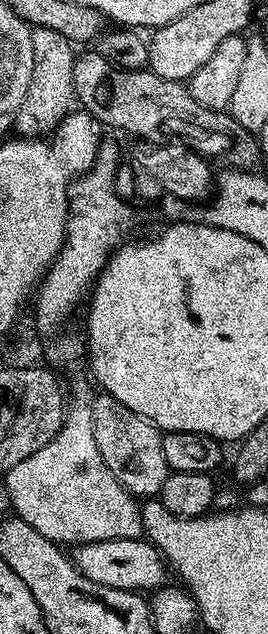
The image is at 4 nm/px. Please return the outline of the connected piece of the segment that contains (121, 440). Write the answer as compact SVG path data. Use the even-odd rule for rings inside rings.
M100 394L92 401L94 414L94 442L98 442L98 454L106 462L114 477L136 498L156 498L162 490L170 471L166 454L162 454L162 432L146 418L134 414L134 410L122 406L118 398Z

